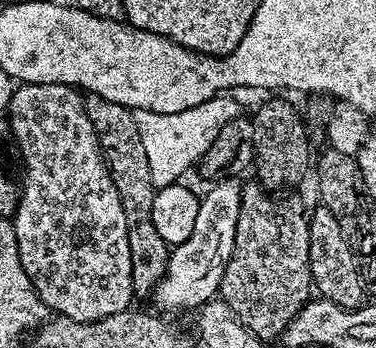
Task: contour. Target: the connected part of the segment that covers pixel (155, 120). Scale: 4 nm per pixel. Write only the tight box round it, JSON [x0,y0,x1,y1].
[134,94,243,189]

